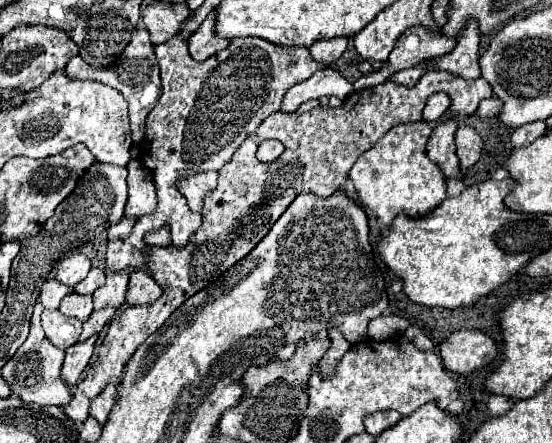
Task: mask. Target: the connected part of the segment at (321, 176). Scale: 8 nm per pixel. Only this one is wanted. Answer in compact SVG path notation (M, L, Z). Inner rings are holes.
M429 69L415 87L401 87L395 83L381 83L373 89L365 89L349 95L341 107L315 107L303 115L297 113L271 113L255 133L251 133L245 143L235 151L229 163L219 171L217 189L205 197L203 225L191 235L189 247L151 247L147 266L152 277L162 287L163 295L151 305L129 305L119 317L109 323L105 341L101 343L99 357L87 371L85 379L73 387L73 399L65 407L65 413L73 421L85 421L89 417L91 399L101 393L111 379L123 375L125 363L131 359L135 349L155 333L169 315L183 305L191 295L207 287L215 277L243 259L271 229L271 225L281 217L281 213L293 203L299 193L313 193L317 197L331 197L341 183L347 181L349 169L357 157L371 149L391 127L399 123L423 121L423 109L429 95L443 91L451 97L447 113L457 117L469 117L475 113L481 99L493 95L487 79L465 81L445 71ZM263 139L279 139L285 145L283 155L273 163L261 163L255 151Z

